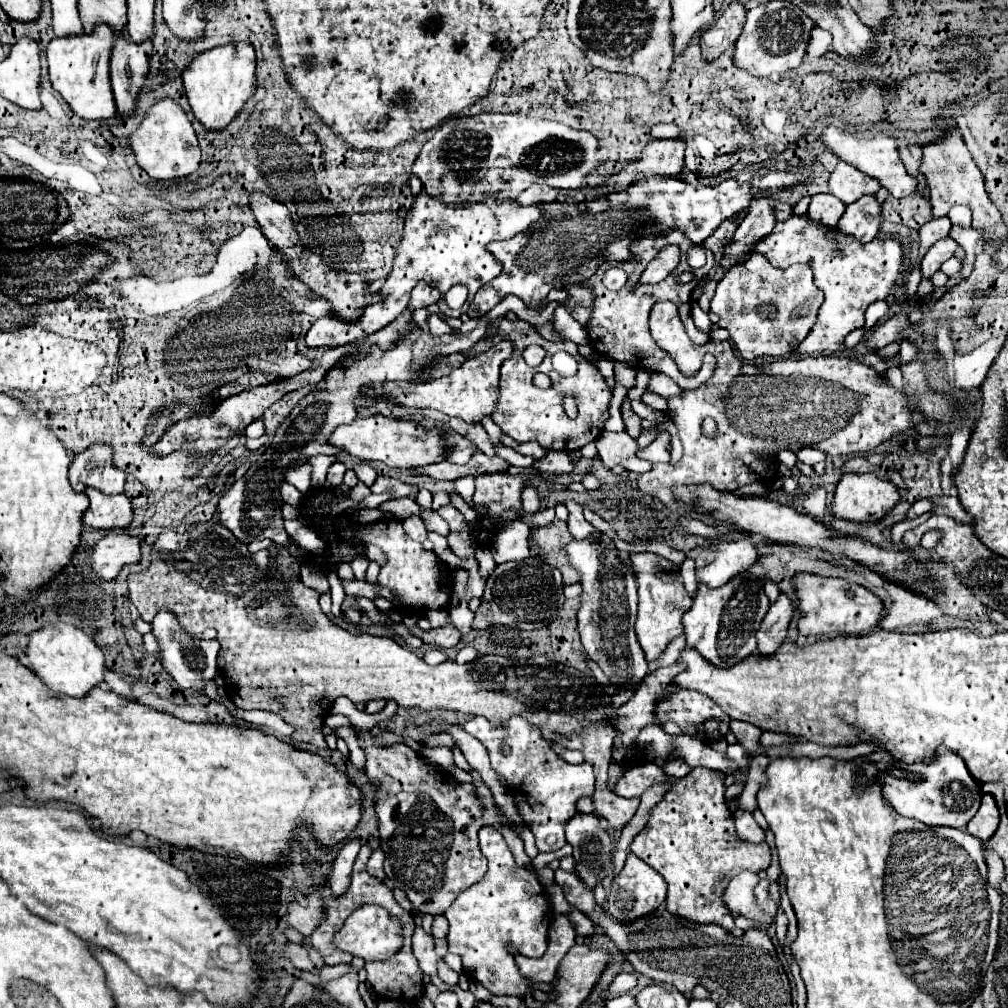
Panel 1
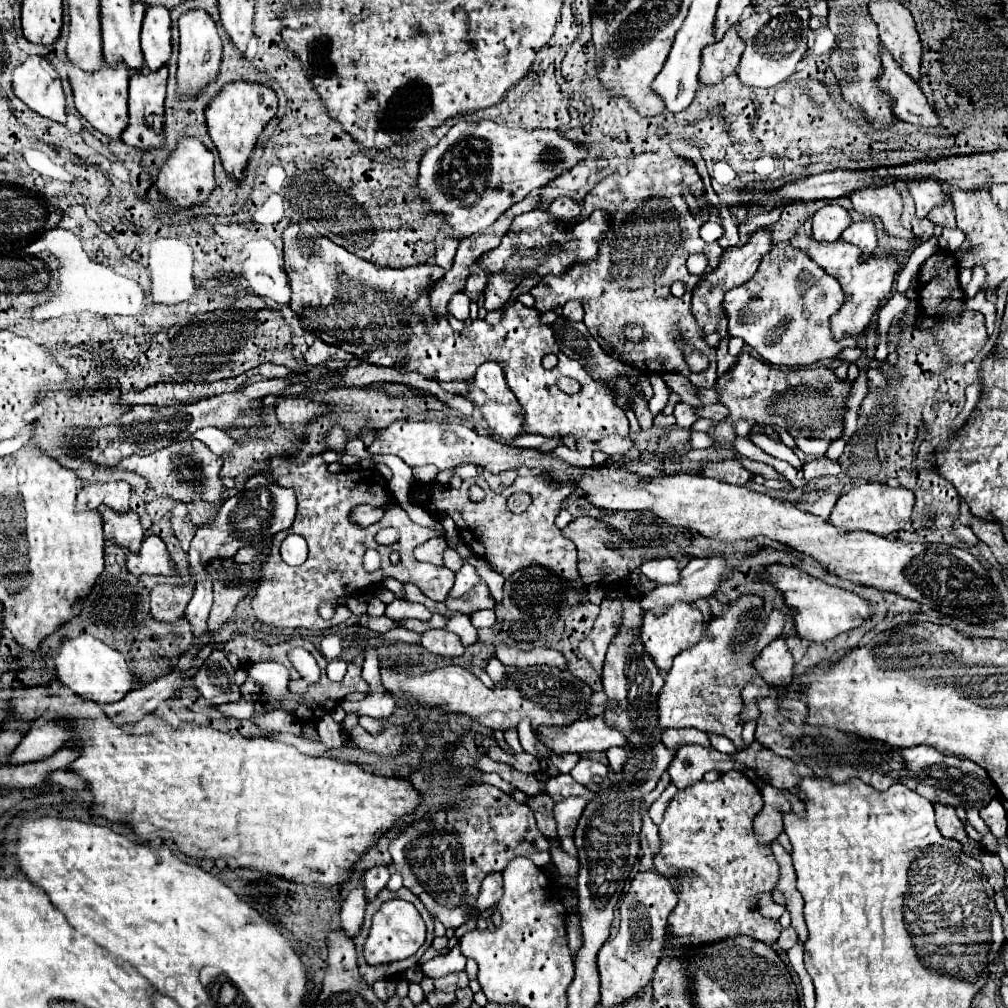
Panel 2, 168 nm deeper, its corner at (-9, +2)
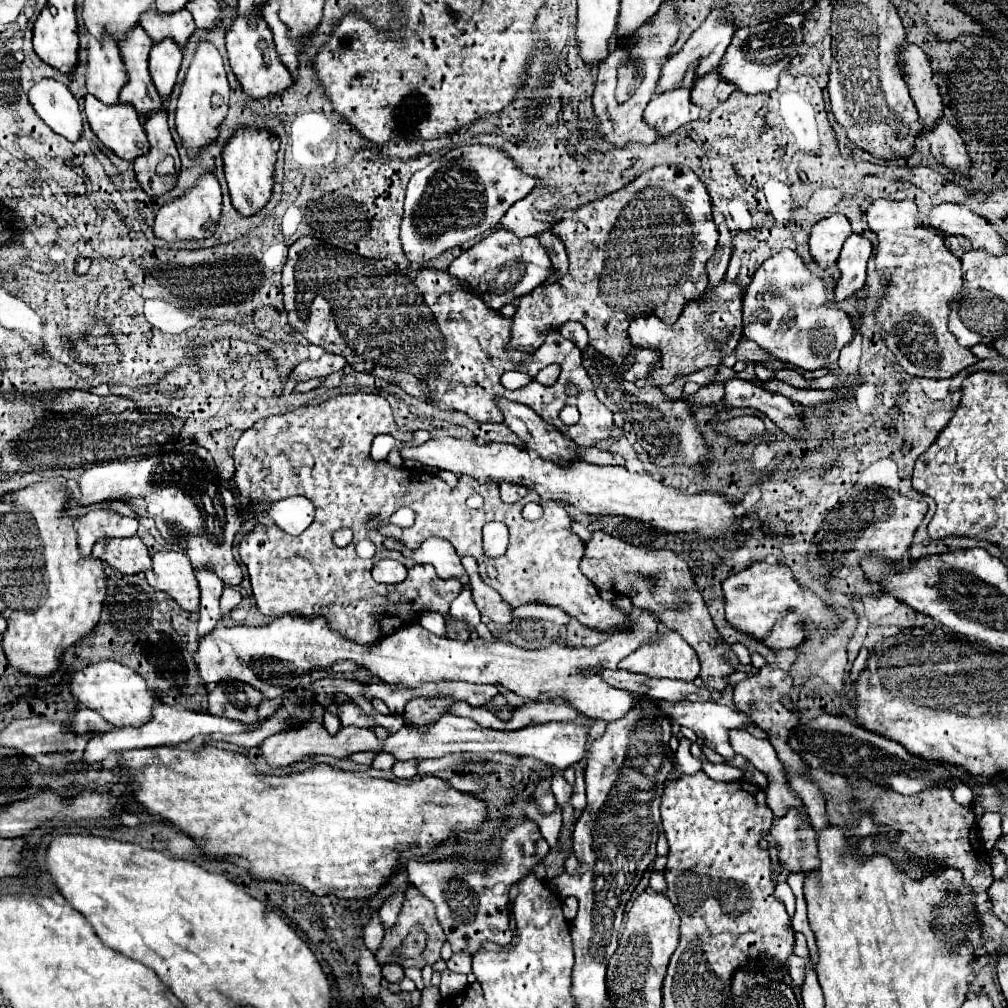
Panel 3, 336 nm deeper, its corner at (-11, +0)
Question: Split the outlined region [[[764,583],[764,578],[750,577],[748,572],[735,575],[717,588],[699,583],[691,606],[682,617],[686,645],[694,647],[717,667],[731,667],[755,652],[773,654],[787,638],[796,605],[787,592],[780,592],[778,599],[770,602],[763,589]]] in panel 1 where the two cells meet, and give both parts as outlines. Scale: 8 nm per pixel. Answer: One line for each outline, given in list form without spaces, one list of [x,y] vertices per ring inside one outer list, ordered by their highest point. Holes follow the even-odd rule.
[[[748,572],[735,575],[732,579],[727,580],[727,583],[723,583],[721,587],[717,588],[699,583],[696,595],[691,598],[691,606],[687,608],[682,617],[686,645],[694,647],[702,657],[717,667],[731,667],[746,656],[755,654],[757,652],[756,632],[771,605],[770,599],[763,589],[764,583],[764,578],[750,577]]]
[[[780,592],[778,599],[771,602],[756,632],[757,653],[771,655],[778,650],[778,646],[787,638],[795,607],[787,592]]]

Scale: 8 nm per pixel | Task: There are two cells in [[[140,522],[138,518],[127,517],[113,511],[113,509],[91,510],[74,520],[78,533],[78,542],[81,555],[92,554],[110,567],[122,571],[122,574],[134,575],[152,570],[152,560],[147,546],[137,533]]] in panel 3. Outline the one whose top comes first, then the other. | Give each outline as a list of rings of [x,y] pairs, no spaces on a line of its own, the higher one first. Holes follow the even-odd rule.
[[[113,509],[89,511],[74,520],[81,555],[92,554],[93,544],[102,538],[132,537],[137,533],[139,524],[138,518],[120,515]]]
[[[138,534],[128,538],[102,538],[93,544],[92,555],[122,574],[134,575],[152,570],[149,550]]]

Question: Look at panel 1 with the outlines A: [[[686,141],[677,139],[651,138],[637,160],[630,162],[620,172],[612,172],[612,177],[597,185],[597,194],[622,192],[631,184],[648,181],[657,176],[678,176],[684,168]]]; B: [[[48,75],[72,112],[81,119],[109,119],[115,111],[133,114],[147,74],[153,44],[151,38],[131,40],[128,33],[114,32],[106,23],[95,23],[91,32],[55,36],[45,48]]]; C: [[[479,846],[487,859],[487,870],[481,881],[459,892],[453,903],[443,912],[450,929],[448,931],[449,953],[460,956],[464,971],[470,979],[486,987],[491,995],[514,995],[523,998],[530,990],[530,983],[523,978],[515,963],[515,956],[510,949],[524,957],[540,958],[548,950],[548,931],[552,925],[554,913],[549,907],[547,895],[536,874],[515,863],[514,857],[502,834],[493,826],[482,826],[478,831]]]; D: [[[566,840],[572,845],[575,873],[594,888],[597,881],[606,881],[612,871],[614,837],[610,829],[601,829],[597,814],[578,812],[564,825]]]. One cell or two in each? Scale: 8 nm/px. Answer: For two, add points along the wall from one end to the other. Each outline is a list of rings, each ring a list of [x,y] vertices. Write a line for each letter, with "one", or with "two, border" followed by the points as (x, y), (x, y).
A: one
B: two, border (115, 32), (110, 46), (108, 74), (110, 89), (117, 109)
C: one
D: one

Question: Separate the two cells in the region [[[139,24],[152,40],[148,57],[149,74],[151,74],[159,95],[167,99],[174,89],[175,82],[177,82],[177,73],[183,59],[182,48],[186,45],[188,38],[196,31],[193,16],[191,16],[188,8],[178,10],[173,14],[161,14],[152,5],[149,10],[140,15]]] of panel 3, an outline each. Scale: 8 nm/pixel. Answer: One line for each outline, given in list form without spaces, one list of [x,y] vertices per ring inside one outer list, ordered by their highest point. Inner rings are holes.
[[[155,6],[140,15],[140,27],[145,29],[152,42],[165,37],[175,40],[179,48],[183,48],[188,38],[195,32],[196,26],[188,8],[183,8],[173,14],[161,14]]]
[[[165,37],[152,42],[148,57],[149,74],[157,92],[164,99],[167,99],[174,89],[182,59],[182,48],[179,48],[174,39]]]

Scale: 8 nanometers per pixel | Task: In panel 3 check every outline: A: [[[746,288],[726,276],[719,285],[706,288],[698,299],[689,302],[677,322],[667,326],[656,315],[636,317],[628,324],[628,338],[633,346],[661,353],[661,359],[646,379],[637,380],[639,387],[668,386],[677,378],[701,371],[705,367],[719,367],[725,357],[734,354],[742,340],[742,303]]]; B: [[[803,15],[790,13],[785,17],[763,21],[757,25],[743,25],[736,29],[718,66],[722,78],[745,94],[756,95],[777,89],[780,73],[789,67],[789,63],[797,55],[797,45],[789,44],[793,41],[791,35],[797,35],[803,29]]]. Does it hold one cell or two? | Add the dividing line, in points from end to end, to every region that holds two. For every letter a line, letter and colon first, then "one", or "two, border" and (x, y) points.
A: one
B: one

